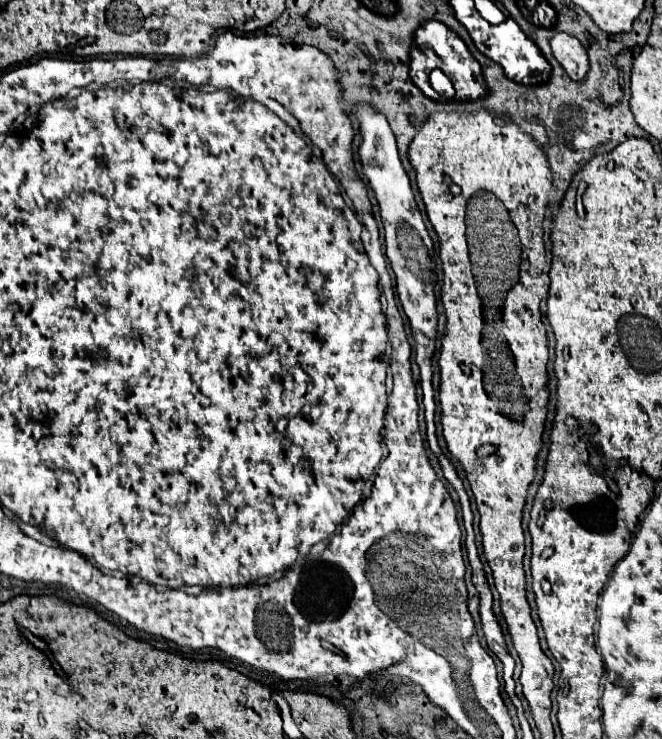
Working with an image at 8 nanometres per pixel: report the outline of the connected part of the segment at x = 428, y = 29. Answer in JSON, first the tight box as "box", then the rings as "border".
{"box":[409,20,485,100],"border":[[[427,20],[415,30],[415,38],[413,38],[409,58],[411,58],[409,76],[411,76],[413,84],[425,96],[429,96],[433,100],[443,100],[441,94],[435,92],[429,84],[429,74],[435,68],[439,68],[451,80],[451,84],[455,88],[455,100],[475,100],[475,98],[481,98],[485,94],[485,82],[483,82],[479,62],[473,58],[469,48],[465,46],[465,42],[453,30],[449,30],[445,24],[441,24],[437,20]]]}

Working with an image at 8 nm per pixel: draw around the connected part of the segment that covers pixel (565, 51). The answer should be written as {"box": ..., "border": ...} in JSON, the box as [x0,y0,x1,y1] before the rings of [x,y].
{"box":[551,32,589,82],"border":[[[557,32],[551,38],[551,48],[553,48],[553,56],[565,68],[565,72],[569,74],[571,80],[579,82],[587,76],[587,72],[589,72],[587,50],[575,36],[565,34],[565,32]]]}

